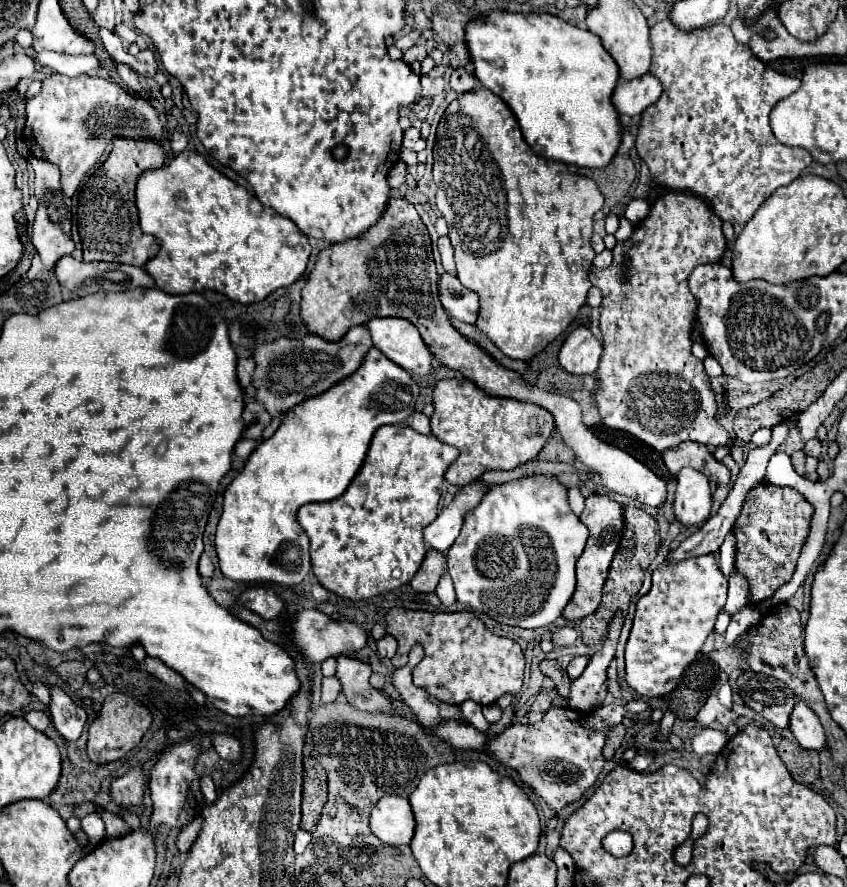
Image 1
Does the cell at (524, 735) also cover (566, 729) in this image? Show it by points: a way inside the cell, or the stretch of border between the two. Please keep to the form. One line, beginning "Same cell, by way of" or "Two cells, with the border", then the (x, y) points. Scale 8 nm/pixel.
Same cell, by way of (564, 731)

